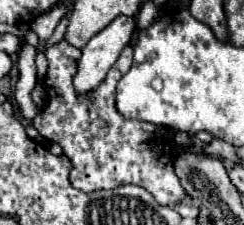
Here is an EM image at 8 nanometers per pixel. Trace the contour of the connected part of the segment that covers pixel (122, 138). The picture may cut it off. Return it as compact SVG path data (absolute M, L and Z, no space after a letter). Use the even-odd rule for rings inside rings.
M63 39L47 47L45 55L49 61L45 77L47 103L45 109L41 109L41 113L33 119L33 125L45 139L61 145L63 153L71 159L71 185L89 193L133 183L147 189L159 205L177 205L187 193L173 169L175 149L171 147L169 151L157 151L157 147L163 147L163 129L143 121L125 119L115 107L115 85L133 63L133 49L127 45L115 65L109 69L109 75L103 79L103 83L83 95L79 95L73 87L73 75L77 73L81 51Z

